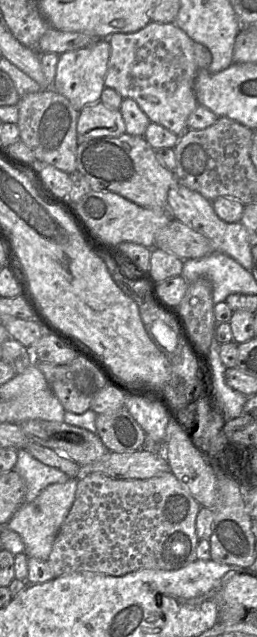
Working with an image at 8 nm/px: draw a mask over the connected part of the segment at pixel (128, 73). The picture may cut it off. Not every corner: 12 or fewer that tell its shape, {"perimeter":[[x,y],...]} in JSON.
{"perimeter":[[149,22],[108,39],[105,87],[181,136],[194,42]]}

